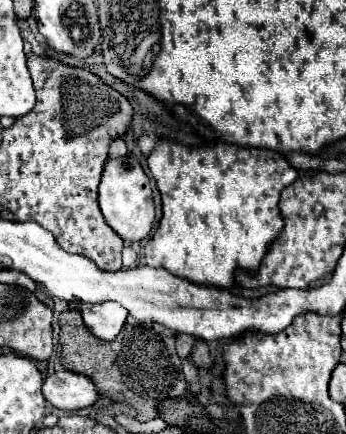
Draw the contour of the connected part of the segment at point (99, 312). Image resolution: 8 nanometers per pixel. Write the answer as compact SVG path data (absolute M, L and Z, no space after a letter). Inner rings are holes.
M111 301L99 305L81 305L81 313L87 329L103 341L115 339L127 319L127 311Z

